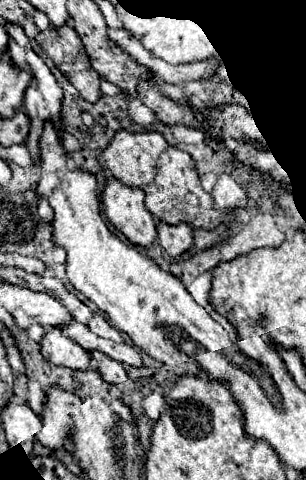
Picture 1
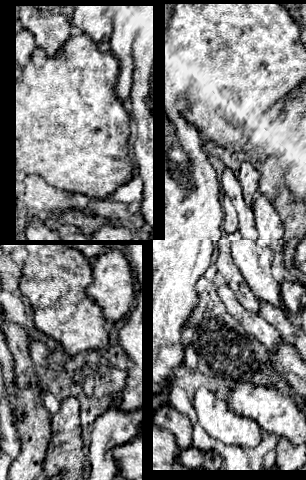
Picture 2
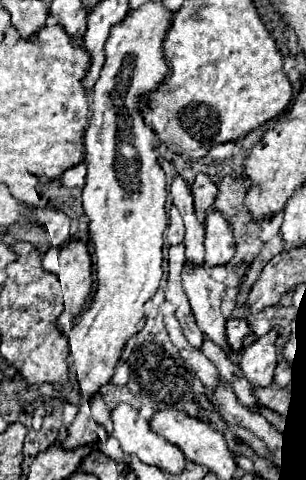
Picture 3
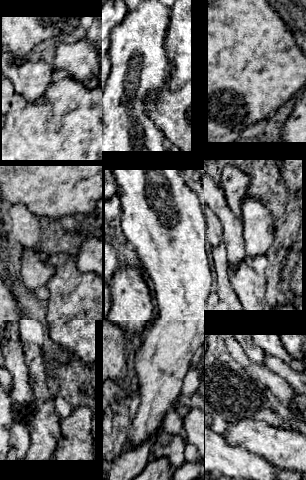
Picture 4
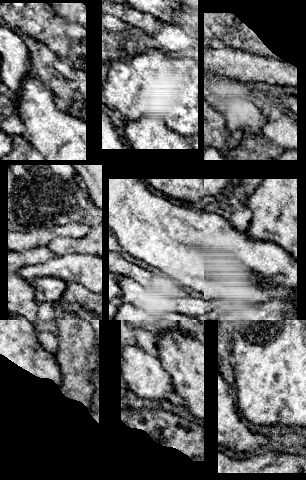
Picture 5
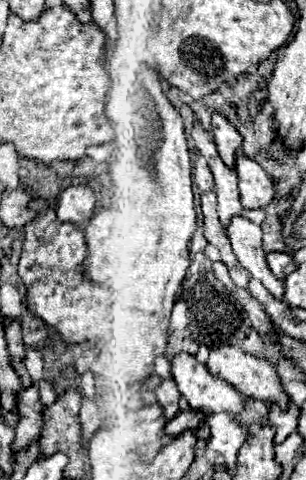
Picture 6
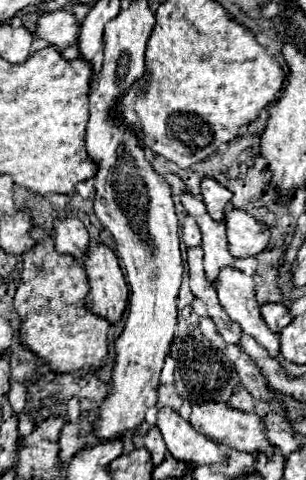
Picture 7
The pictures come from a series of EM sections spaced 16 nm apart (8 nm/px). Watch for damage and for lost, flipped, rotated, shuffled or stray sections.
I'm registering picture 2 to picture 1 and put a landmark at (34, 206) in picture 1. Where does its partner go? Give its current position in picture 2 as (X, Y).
(191, 347)

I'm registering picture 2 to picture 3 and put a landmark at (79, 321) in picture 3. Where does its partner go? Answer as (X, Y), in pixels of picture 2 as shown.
(128, 320)

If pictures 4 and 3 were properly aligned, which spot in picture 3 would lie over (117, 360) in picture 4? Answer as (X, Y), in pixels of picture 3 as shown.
(60, 367)

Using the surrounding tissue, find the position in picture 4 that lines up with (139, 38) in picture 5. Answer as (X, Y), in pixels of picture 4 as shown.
(50, 355)

